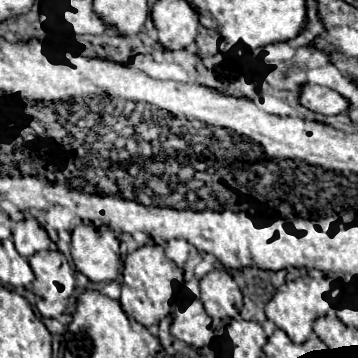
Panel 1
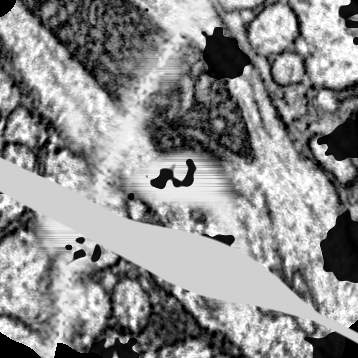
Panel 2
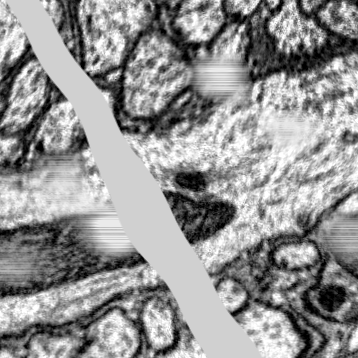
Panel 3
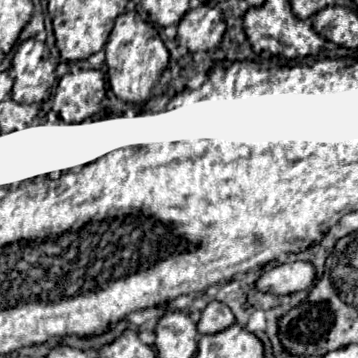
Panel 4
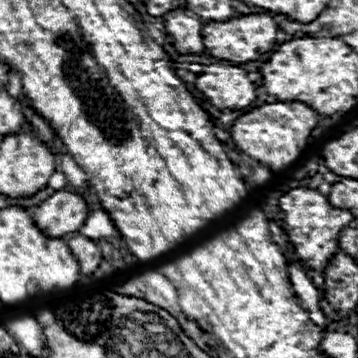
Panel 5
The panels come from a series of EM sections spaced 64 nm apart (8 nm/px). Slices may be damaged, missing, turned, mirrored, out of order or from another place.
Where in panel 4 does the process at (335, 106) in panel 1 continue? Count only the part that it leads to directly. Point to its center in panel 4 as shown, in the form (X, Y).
(284, 279)

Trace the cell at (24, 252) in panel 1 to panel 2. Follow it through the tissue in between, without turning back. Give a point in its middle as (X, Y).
(23, 127)

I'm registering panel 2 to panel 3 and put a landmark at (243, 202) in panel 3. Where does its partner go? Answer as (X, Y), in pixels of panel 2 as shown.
(246, 157)

